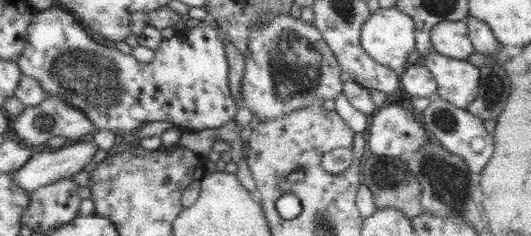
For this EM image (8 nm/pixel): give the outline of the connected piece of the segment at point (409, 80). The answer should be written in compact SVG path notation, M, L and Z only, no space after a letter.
M414 60L400 77L401 88L410 96L426 98L435 97L437 82L432 73L418 60Z

